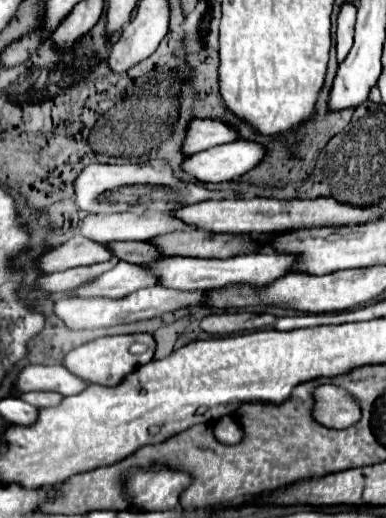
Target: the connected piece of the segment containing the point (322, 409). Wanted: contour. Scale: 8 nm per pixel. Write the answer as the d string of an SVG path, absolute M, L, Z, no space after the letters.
M323 385L315 391L315 419L327 427L349 427L361 413L351 395L345 395L333 385Z

